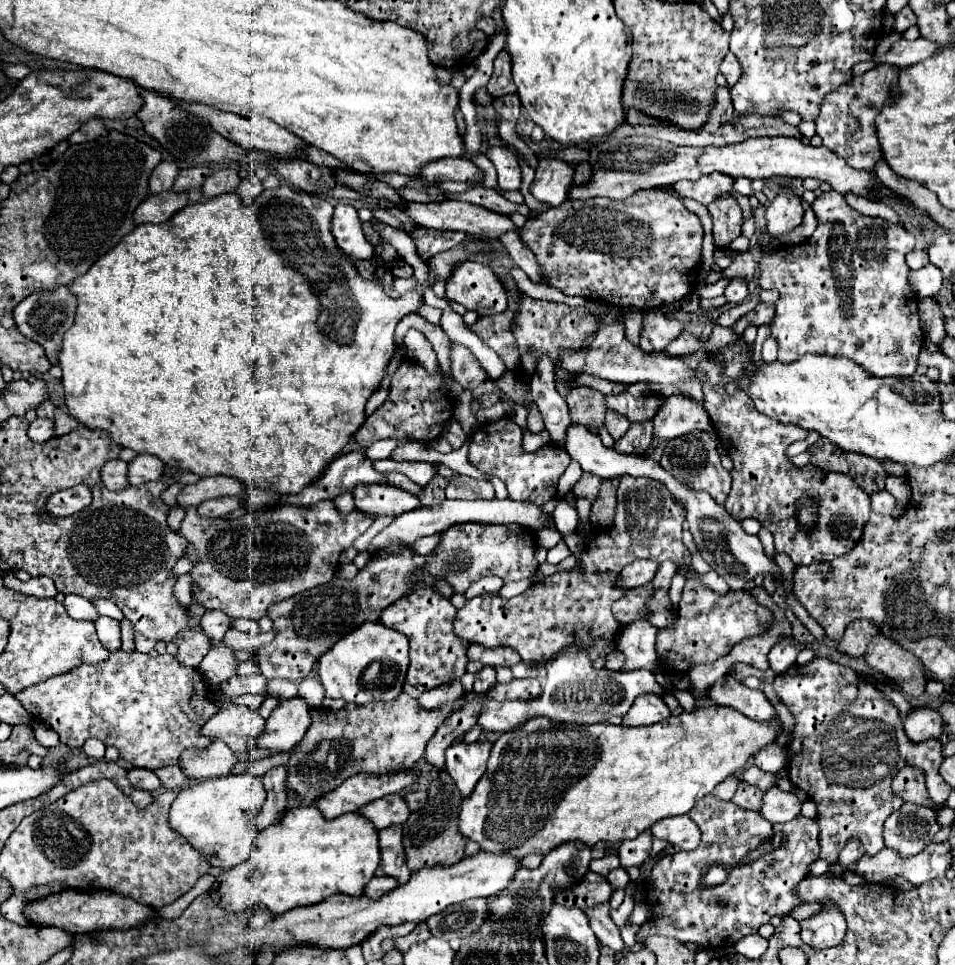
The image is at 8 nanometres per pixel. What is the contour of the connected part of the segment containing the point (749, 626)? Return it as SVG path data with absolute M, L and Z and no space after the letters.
M686 579L679 614L678 621L672 627L662 629L656 635L656 653L660 661L658 669L666 675L686 675L688 669L698 663L710 665L728 655L742 639L763 634L774 623L774 615L760 605L750 591L730 589L722 595L696 579Z

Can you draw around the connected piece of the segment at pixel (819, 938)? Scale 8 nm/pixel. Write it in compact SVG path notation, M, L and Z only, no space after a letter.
M826 905L818 915L802 921L802 941L814 949L828 949L840 945L844 939L844 917L832 905Z

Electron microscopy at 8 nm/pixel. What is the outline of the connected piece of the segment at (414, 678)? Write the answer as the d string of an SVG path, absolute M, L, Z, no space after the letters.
M416 589L388 605L388 609L380 615L380 623L404 633L410 641L410 667L404 681L404 693L410 697L418 697L438 685L460 679L466 673L468 641L454 633L454 617L456 607L438 591L432 593L432 589Z

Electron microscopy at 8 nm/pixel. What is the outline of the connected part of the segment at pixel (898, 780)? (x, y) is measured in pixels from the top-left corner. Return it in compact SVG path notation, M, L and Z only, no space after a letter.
M904 769L904 773L898 773L894 777L892 787L906 801L928 805L928 797L924 797L924 773L920 773L920 769Z

